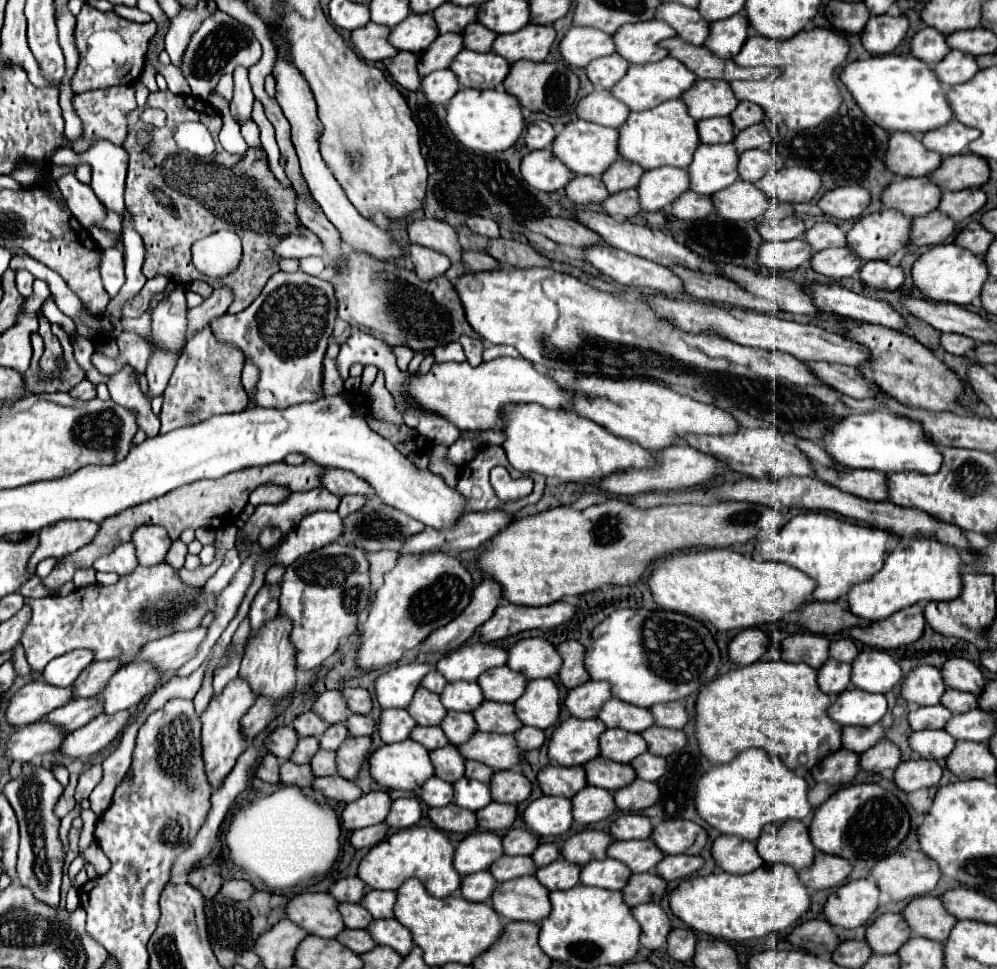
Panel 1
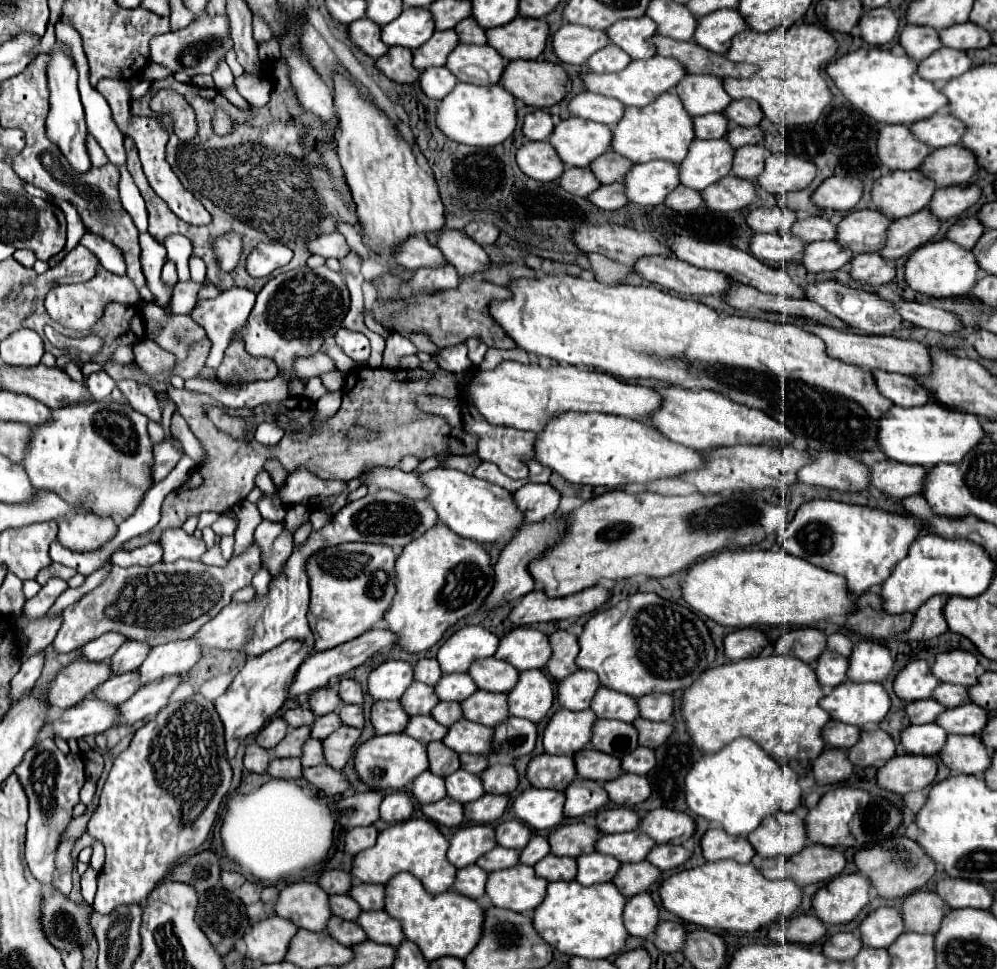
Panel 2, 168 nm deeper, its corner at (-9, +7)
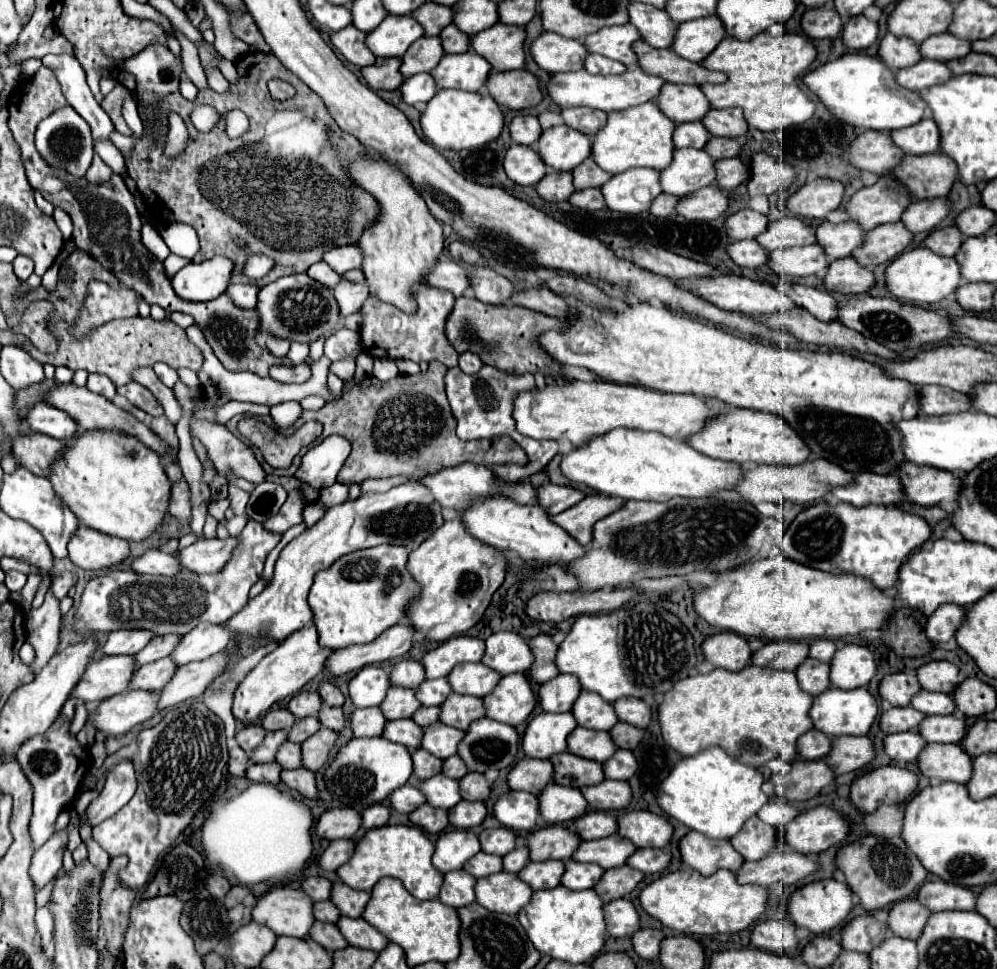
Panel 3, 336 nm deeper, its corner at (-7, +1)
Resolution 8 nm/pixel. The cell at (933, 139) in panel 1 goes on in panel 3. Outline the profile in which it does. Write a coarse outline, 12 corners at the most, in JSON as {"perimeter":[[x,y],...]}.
{"perimeter":[[931,117],[891,131],[911,155],[935,153],[939,129]]}

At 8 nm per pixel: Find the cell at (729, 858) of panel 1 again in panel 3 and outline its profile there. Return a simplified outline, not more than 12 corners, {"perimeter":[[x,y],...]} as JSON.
{"perimeter":[[689,831],[679,841],[683,865],[701,875],[737,871],[741,855],[727,839]]}

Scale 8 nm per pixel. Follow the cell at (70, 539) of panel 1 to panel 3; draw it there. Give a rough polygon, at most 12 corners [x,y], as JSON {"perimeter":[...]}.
{"perimeter":[[81,525],[69,559],[103,571],[129,557],[129,543]]}

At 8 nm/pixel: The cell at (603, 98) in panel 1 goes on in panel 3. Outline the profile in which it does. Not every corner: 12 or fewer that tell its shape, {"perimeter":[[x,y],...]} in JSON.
{"perimeter":[[589,107],[561,109],[567,127],[593,137],[607,113]]}

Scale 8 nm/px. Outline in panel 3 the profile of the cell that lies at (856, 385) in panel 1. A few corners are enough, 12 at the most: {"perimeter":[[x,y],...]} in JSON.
{"perimeter":[[949,387],[921,389],[923,415],[973,411],[973,399]]}

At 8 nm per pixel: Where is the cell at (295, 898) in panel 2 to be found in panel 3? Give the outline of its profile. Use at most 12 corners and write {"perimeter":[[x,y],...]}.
{"perimeter":[[273,887],[251,911],[275,935],[307,937],[313,901]]}

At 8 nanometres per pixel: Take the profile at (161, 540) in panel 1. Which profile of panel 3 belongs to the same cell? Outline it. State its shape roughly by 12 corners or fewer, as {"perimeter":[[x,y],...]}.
{"perimeter":[[237,537],[197,539],[179,553],[195,573],[217,573],[239,545]]}

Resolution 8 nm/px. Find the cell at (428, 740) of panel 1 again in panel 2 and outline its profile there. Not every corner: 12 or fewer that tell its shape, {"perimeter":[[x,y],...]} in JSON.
{"perimeter":[[411,717],[407,735],[421,743],[441,741],[447,727],[433,717]]}

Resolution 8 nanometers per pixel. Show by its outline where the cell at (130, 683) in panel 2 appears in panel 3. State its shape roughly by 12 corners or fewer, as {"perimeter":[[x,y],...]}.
{"perimeter":[[169,657],[135,671],[129,689],[163,689],[177,663]]}

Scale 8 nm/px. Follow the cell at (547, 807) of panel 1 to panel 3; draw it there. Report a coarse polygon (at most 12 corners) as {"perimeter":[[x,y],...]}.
{"perimeter":[[523,791],[501,795],[491,815],[505,827],[535,831],[537,797]]}

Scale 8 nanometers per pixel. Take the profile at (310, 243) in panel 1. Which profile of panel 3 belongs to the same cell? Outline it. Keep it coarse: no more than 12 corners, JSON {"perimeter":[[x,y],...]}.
{"perimeter":[[335,247],[323,255],[333,271],[343,275],[363,263],[361,247]]}

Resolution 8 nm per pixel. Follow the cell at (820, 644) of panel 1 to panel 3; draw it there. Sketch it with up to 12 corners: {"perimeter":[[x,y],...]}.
{"perimeter":[[769,641],[751,665],[795,671],[807,641]]}

